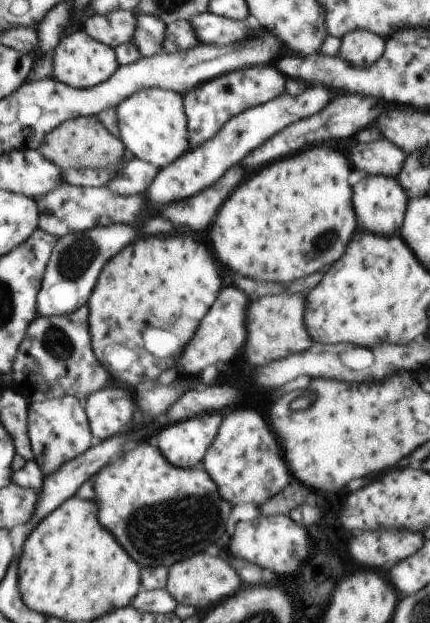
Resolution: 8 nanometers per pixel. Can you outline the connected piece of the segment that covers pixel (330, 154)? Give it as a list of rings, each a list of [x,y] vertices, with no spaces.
[[[311,147],[303,153],[279,159],[269,167],[263,167],[259,173],[241,183],[219,209],[209,231],[217,259],[243,277],[279,283],[303,279],[323,269],[325,265],[333,265],[345,253],[345,247],[358,227],[351,205],[353,193],[347,183],[351,169],[353,167],[349,167],[345,155],[327,147]]]

